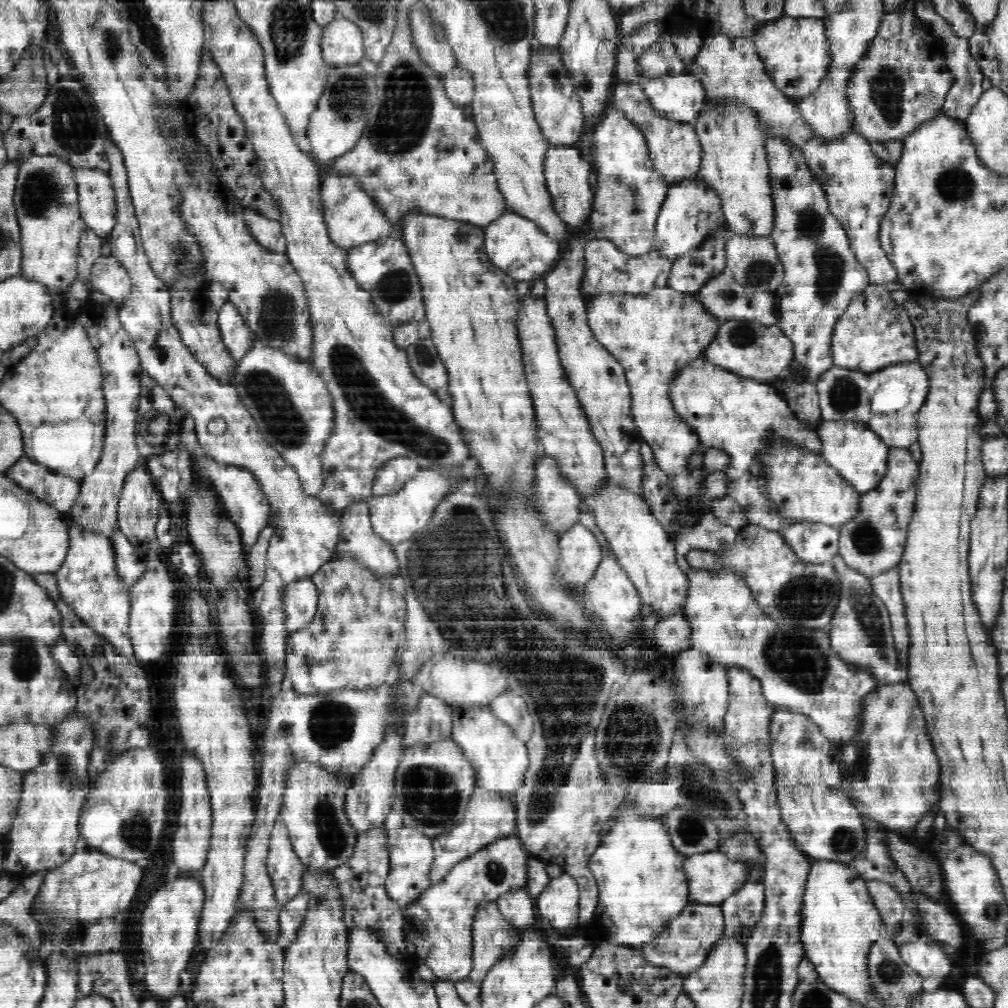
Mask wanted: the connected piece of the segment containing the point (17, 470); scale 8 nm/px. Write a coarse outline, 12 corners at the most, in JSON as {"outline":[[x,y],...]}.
{"outline":[[20,458],[6,472],[22,489],[64,514],[80,479]]}

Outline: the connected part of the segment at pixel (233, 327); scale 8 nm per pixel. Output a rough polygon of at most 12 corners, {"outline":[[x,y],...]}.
{"outline":[[230,301],[218,311],[223,345],[234,362],[252,346],[252,332]]}

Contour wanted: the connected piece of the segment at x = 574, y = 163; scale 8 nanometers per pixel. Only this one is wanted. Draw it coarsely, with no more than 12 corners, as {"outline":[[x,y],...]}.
{"outline":[[552,145],[543,176],[556,214],[571,231],[590,218],[590,163]]}

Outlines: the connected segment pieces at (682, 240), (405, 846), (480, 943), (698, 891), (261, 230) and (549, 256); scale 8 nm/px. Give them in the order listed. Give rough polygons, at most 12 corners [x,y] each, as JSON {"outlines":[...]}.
{"outlines":[[[670,184],[653,249],[670,260],[724,226],[718,193]],[[389,831],[385,884],[400,910],[431,887],[433,838]],[[497,903],[474,918],[473,970],[481,983],[522,940]],[[723,850],[684,862],[692,903],[719,905],[742,888],[748,864]],[[248,208],[249,231],[265,248],[287,252],[279,220]],[[506,211],[483,228],[485,251],[515,281],[554,268],[561,243]]]}

